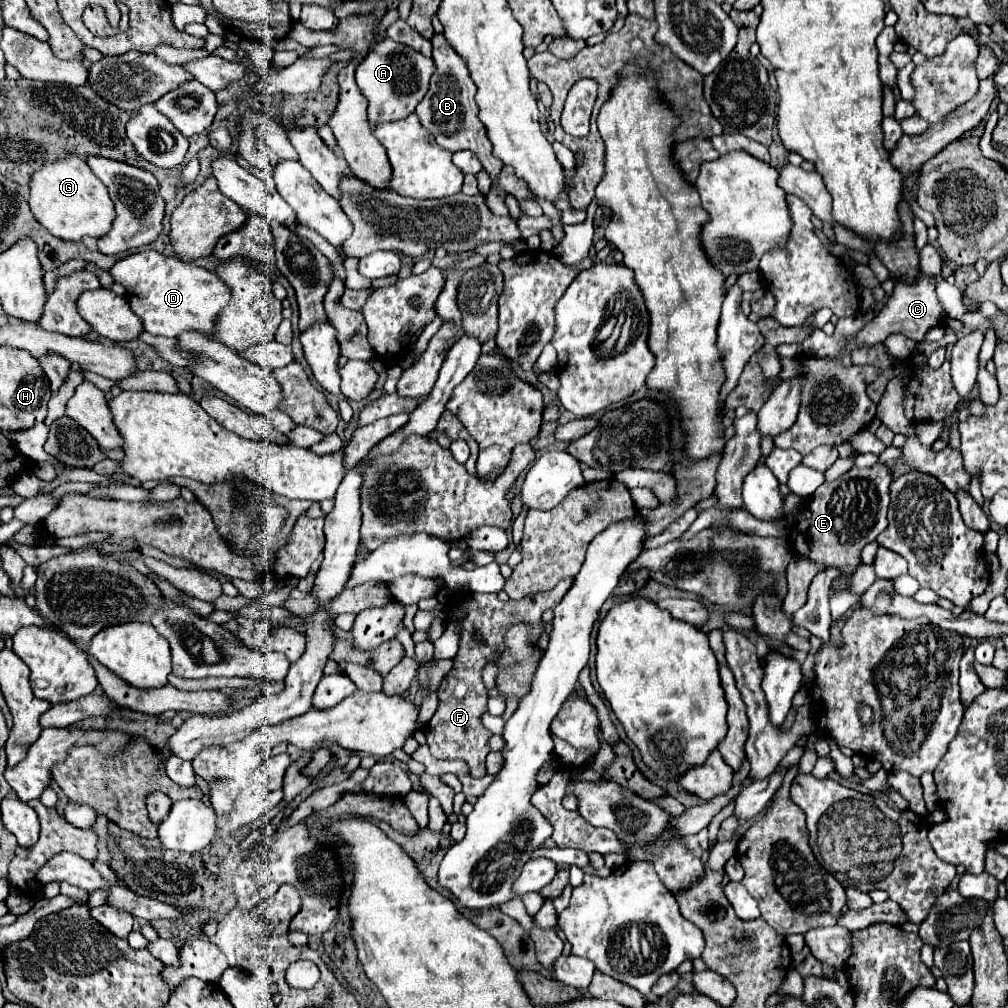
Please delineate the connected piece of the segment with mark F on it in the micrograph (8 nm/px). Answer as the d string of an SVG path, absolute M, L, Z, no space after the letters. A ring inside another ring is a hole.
M570 577L562 579L554 589L546 593L528 595L526 599L508 603L502 603L494 593L454 593L450 597L450 617L464 615L464 633L460 639L460 651L454 659L454 669L444 679L444 685L440 685L438 709L424 729L430 753L436 759L462 759L470 765L472 777L486 775L486 755L490 753L488 741L492 733L482 725L482 715L488 711L488 689L482 681L482 669L486 667L486 663L496 663L500 659L500 655L504 653L504 635L512 625L528 623L538 629L540 639L544 633L542 613L562 601L566 591L572 587L572 581L574 579Z

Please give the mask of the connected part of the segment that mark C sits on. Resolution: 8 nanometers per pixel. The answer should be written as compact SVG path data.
M926 279L926 281L916 281L914 285L906 285L906 283L898 283L894 287L894 293L892 297L888 299L886 307L874 317L874 321L866 323L866 327L858 333L858 337L846 347L846 353L850 353L854 347L866 343L866 345L874 345L874 343L882 343L888 335L892 333L902 333L914 341L922 341L924 335L932 329L932 327L938 327L938 325L944 325L944 319L946 319L946 309L944 305L940 303L938 295L936 295L936 289L934 289L936 281L932 279Z

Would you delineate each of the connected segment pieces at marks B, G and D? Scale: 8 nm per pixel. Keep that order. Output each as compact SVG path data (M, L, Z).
M434 35L432 37L432 45L434 45L434 63L436 63L436 71L430 79L430 89L426 93L426 97L418 103L416 107L416 115L420 117L420 121L424 123L424 127L436 137L438 145L448 149L450 153L456 153L456 151L472 151L484 165L484 171L490 175L492 180L492 186L490 193L486 195L486 203L492 207L494 213L498 215L508 215L508 207L504 203L506 199L506 191L500 189L497 184L498 173L502 169L502 161L496 159L492 155L492 147L490 147L490 141L486 139L486 129L482 125L482 121L478 119L478 107L474 103L474 93L476 93L476 87L470 79L470 73L466 71L466 63L464 59L450 47L450 43L446 43L446 37L444 35Z
M72 155L58 163L44 163L42 169L32 175L28 203L38 223L64 241L82 241L84 237L100 239L110 231L116 219L114 203L106 185L90 171L84 159Z
M142 251L120 259L110 269L110 275L116 283L126 287L132 311L152 335L178 337L184 331L198 331L206 337L214 337L216 319L232 297L230 287L226 287L214 271L166 257L158 251Z

